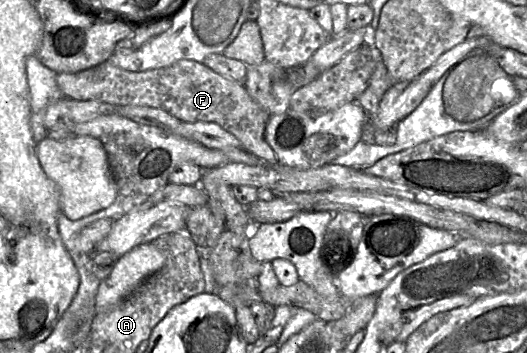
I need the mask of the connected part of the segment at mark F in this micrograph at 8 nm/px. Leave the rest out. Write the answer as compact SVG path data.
M180 60L170 66L134 72L121 69L105 61L76 73L58 73L57 85L65 97L75 100L95 100L112 105L149 106L171 114L183 122L212 122L238 139L242 147L266 163L277 164L277 155L265 139L265 128L270 114L249 95L243 83L220 75L194 60Z

